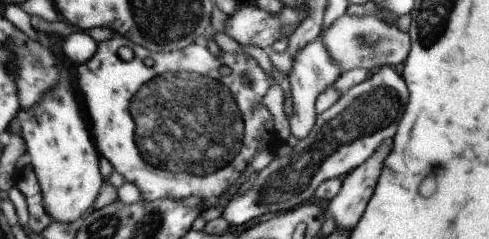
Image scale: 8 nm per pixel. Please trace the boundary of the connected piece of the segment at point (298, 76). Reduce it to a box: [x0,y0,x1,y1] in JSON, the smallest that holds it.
[287,33,341,143]

